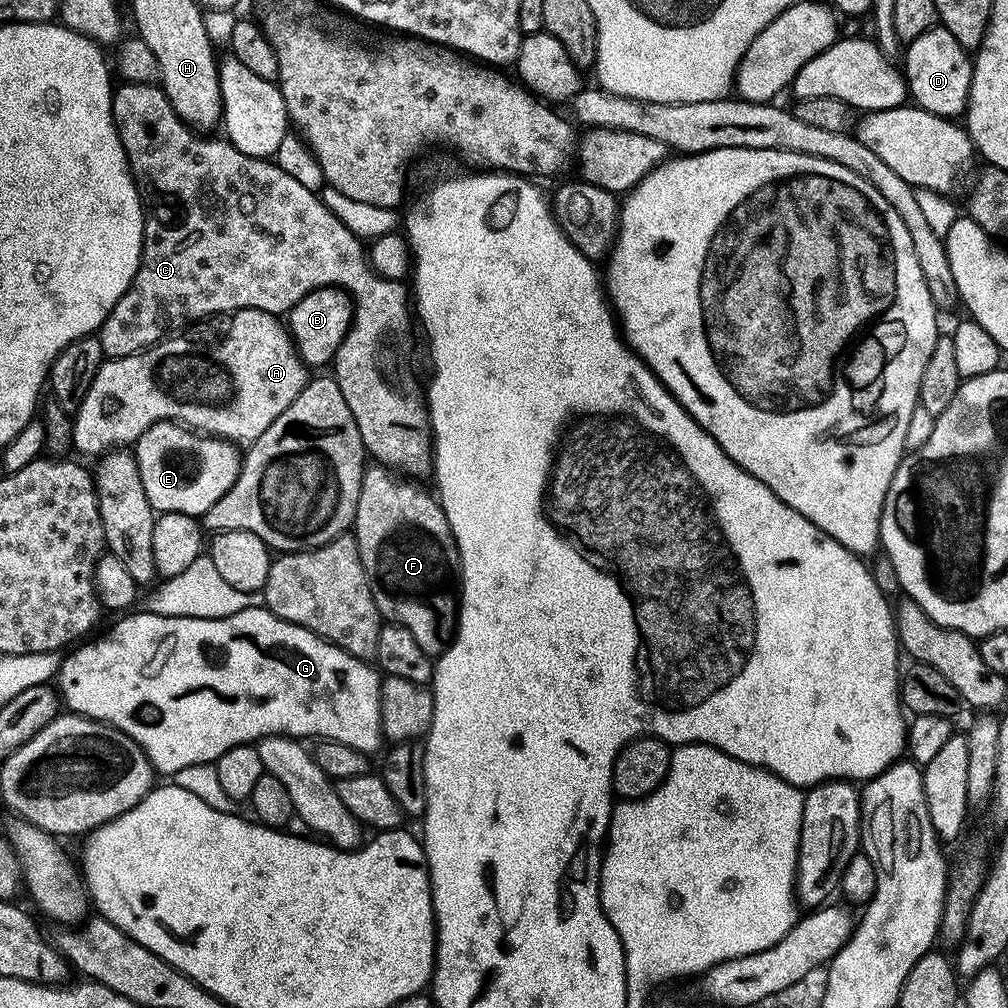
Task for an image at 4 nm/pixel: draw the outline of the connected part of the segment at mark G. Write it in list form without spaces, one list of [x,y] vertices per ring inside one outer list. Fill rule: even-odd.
[[[264,606],[247,608],[238,614],[230,614],[213,620],[186,618],[185,616],[163,616],[147,610],[135,612],[121,615],[124,617],[101,640],[96,640],[93,644],[81,643],[79,647],[72,650],[77,650],[77,652],[69,651],[63,657],[58,675],[58,683],[60,682],[58,692],[62,697],[63,707],[69,713],[89,716],[92,720],[103,720],[105,724],[113,724],[115,728],[122,730],[130,738],[134,738],[134,742],[138,742],[138,746],[142,746],[142,750],[148,755],[148,760],[157,773],[175,774],[186,766],[212,764],[222,754],[226,754],[226,750],[230,750],[234,746],[251,744],[272,735],[295,738],[316,736],[315,738],[334,740],[337,744],[357,748],[365,754],[381,751],[380,740],[385,739],[382,730],[382,714],[380,713],[380,681],[382,676],[369,661],[354,658],[350,653],[340,649],[337,644],[331,644],[330,641],[314,635],[302,626],[278,618]]]

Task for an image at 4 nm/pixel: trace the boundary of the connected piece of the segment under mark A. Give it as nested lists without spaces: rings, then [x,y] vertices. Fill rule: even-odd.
[[[243,308],[229,320],[232,321],[228,324],[228,333],[220,340],[220,352],[208,348],[201,360],[188,353],[186,341],[172,340],[176,338],[165,338],[151,348],[117,360],[105,359],[98,374],[94,374],[94,382],[90,382],[90,390],[86,390],[80,409],[74,414],[71,447],[96,458],[121,446],[135,445],[141,434],[159,420],[175,420],[181,426],[209,432],[209,437],[237,446],[251,445],[284,413],[286,406],[298,398],[308,384],[310,368],[299,356],[292,335],[279,315]],[[220,360],[224,363],[224,380],[228,384],[220,384]]]

